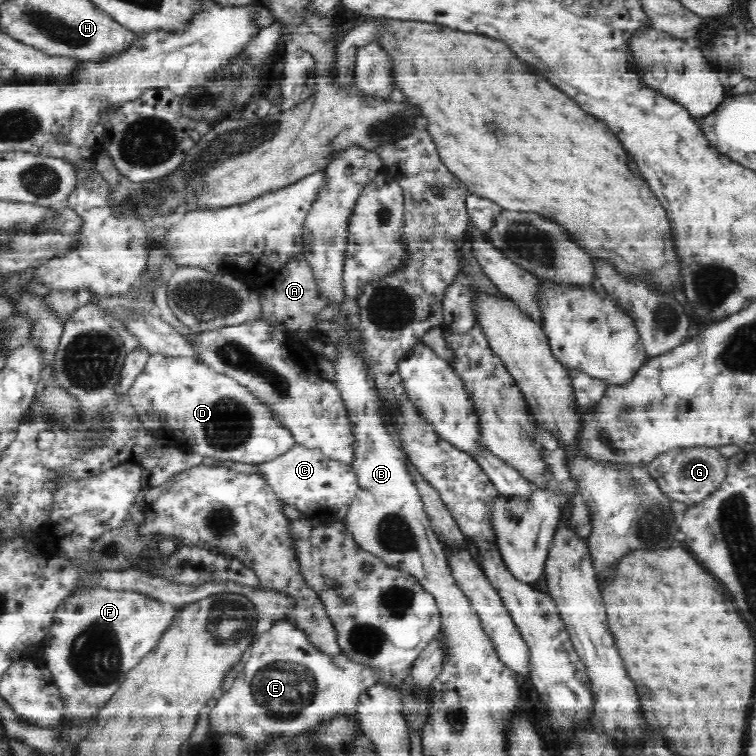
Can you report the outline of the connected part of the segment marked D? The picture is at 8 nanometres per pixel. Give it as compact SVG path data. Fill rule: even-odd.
M149 355L144 370L134 381L128 397L148 430L158 432L165 440L177 436L180 442L185 442L186 447L201 456L256 464L286 454L297 443L292 431L275 416L270 405L256 396L246 385L216 372L208 363L190 358Z

